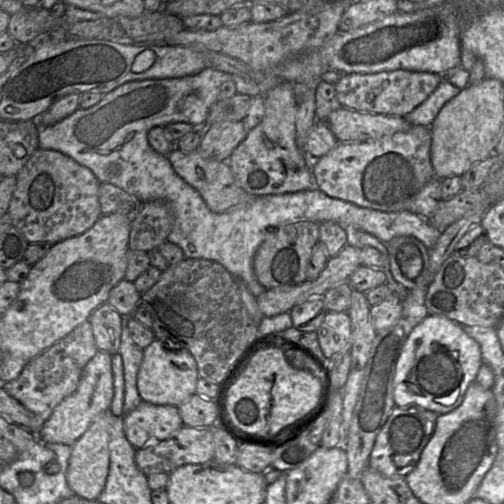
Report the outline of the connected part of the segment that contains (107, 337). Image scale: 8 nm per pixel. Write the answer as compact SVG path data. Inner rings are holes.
M104 303L89 317L98 350L110 355L119 353L123 317L110 304Z

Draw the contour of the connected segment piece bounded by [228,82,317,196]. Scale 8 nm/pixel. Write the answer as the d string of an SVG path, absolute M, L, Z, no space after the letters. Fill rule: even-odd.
M279 82L265 94L263 120L249 130L228 159L237 183L247 193L264 196L317 189L317 180L312 171L313 160L317 159L304 155L296 144L297 111L292 83Z

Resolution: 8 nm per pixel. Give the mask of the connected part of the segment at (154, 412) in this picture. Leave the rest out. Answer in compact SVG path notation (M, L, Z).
M141 401L134 410L124 415L126 438L136 449L172 437L183 425L179 408L174 405Z

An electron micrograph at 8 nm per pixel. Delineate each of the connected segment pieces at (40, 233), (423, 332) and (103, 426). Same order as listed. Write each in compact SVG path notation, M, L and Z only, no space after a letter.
M38 148L30 157L28 162L24 165L24 167L21 169L21 171L16 175L16 187L8 208L8 213L11 216L13 226L24 235L29 244L34 244L38 242L56 244L65 239L80 235L90 229L102 216L99 202L100 184L101 183L90 169L80 165L71 157L56 150Z
M427 315L416 325L402 347L393 379L393 398L398 407L417 406L446 414L463 401L482 365L479 343L459 323L444 316Z
M107 409L94 418L86 432L71 446L67 484L76 495L87 500L97 500L105 487L110 464L109 442L112 428L113 414Z

